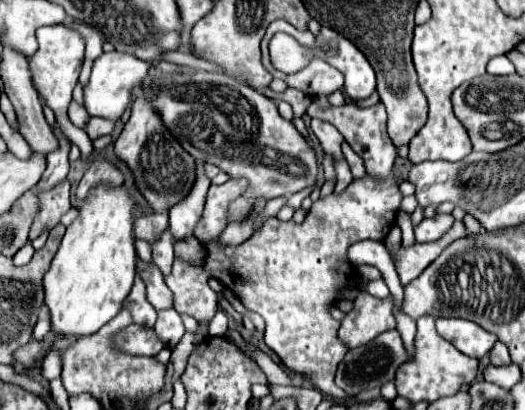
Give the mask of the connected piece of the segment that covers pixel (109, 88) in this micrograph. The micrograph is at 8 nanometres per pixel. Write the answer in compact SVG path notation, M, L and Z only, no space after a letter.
M111 51L111 53L103 53L95 63L93 63L93 71L91 71L91 79L85 87L85 109L89 111L89 115L97 115L97 117L105 117L105 119L119 119L125 109L131 103L131 93L133 89L141 87L143 79L147 77L151 69L149 61L137 59L131 53L119 53L119 51Z

